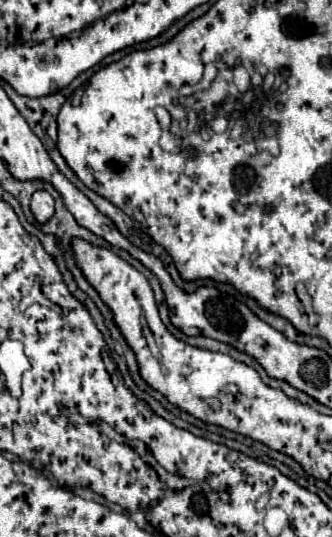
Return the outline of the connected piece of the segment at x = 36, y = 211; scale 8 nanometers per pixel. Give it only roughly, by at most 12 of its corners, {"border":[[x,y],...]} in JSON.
{"border":[[34,192],[30,210],[38,224],[54,214],[54,198]]}

